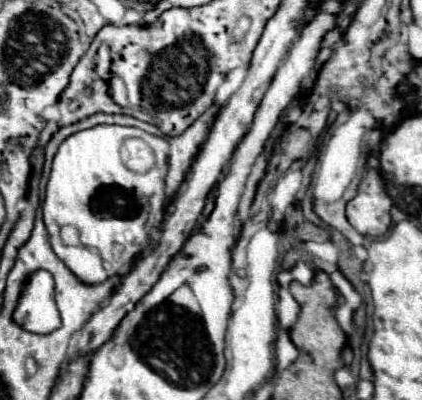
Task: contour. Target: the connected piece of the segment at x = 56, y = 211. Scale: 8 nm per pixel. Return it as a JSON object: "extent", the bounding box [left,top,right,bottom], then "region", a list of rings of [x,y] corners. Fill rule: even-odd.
{"extent":[42,124,166,286],"region":[[[98,124],[68,136],[60,144],[46,186],[42,212],[52,250],[80,282],[88,286],[106,282],[114,272],[122,274],[128,264],[132,266],[132,260],[144,252],[152,230],[158,226],[158,214],[166,200],[166,162],[166,138],[132,126]],[[64,224],[74,224],[82,230],[82,234],[88,232],[88,226],[108,226],[108,236],[112,236],[112,244],[116,244],[116,248],[112,248],[110,262],[106,264],[100,256],[84,256],[86,246],[62,246],[58,232]]]}

